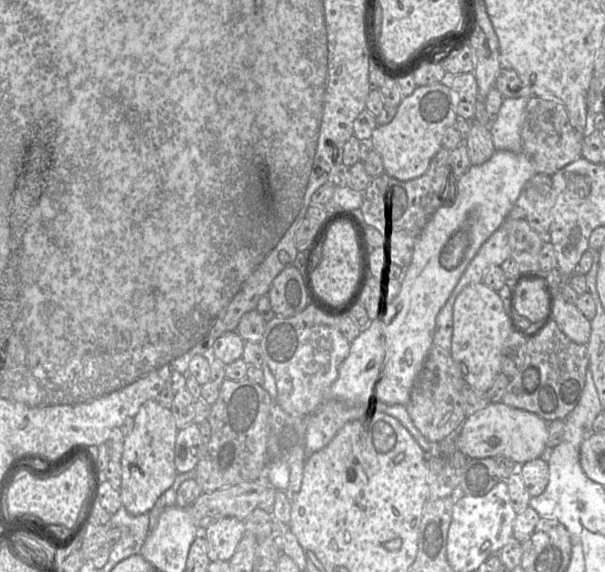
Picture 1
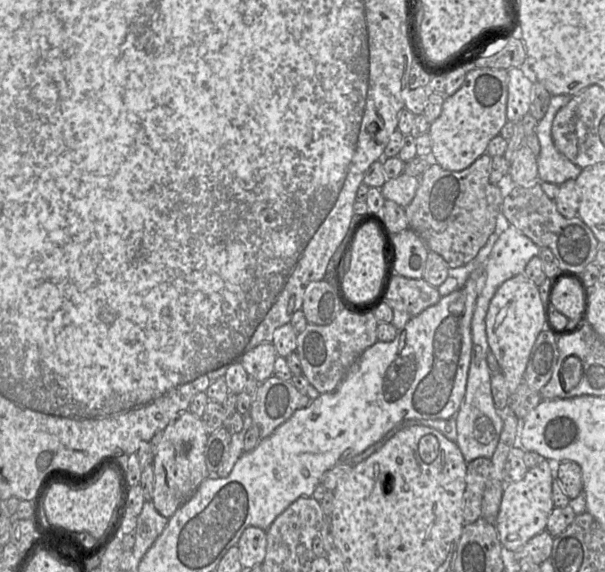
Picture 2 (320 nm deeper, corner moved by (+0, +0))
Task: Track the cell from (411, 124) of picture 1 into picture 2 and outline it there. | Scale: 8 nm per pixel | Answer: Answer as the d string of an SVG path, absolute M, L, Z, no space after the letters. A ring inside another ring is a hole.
M475 69L469 72L461 88L445 99L440 116L429 126L427 133L436 164L445 170L462 171L484 155L489 142L508 122L509 97L507 70Z

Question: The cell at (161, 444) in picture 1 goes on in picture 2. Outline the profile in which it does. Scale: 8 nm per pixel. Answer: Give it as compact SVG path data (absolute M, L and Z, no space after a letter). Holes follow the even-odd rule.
M186 411L171 421L150 441L154 445L152 462L154 488L151 502L157 511L169 519L208 477L204 449L208 433L201 418Z

